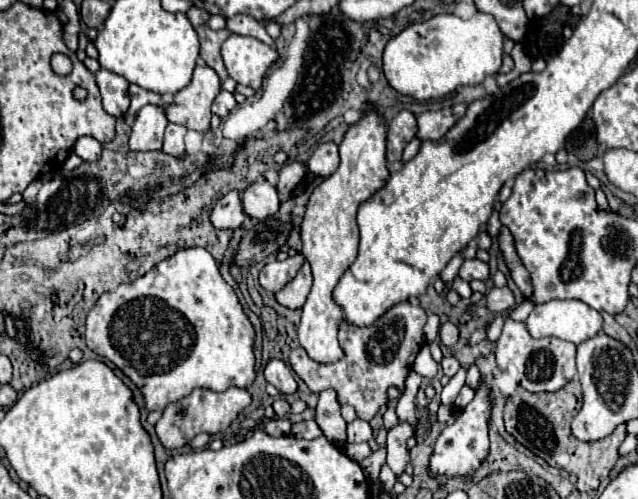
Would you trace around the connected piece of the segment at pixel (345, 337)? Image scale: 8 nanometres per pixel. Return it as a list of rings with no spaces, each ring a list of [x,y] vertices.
[[[403,301],[385,311],[371,327],[355,327],[353,323],[339,323],[339,345],[345,353],[343,359],[335,363],[315,363],[307,357],[303,347],[291,351],[289,361],[293,371],[307,383],[307,387],[315,393],[323,389],[335,389],[339,393],[339,403],[347,403],[355,407],[357,415],[369,421],[383,405],[387,387],[395,385],[403,389],[405,375],[409,373],[417,353],[421,351],[421,343],[425,343],[423,325],[427,321],[427,313],[421,305]]]

